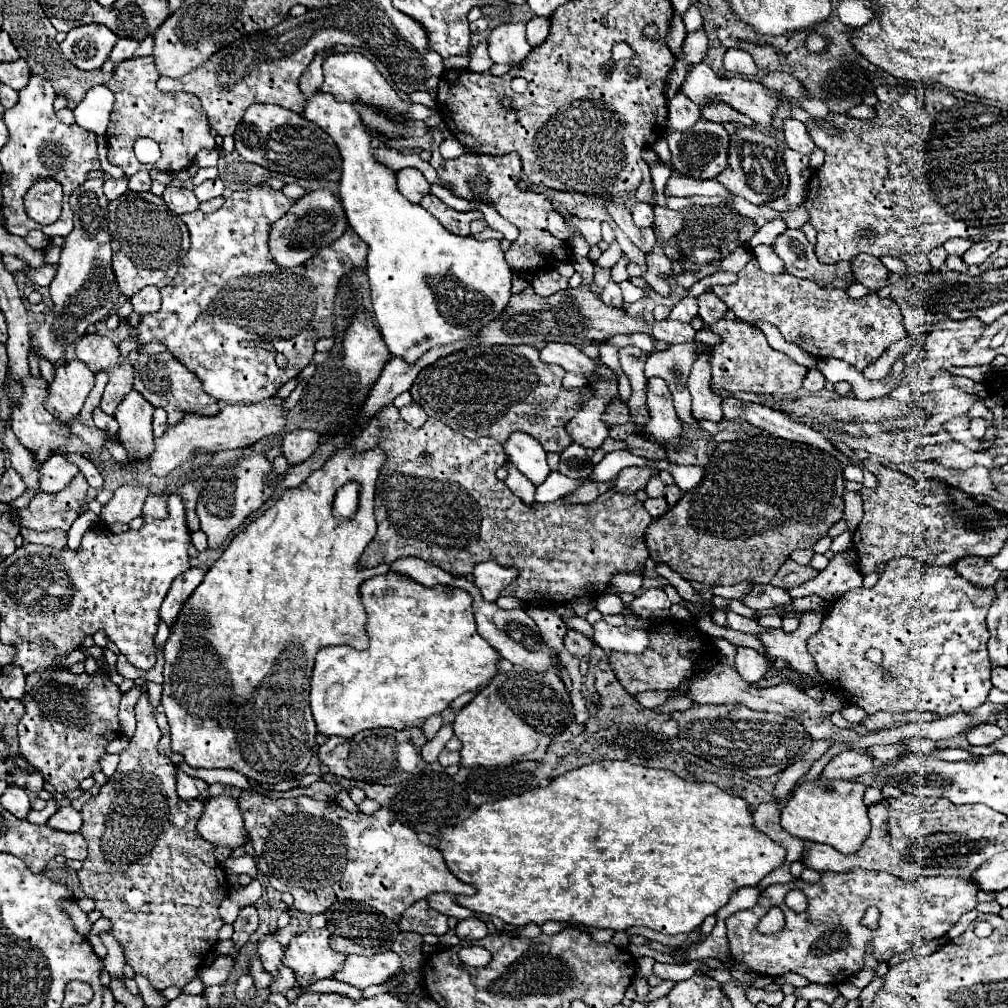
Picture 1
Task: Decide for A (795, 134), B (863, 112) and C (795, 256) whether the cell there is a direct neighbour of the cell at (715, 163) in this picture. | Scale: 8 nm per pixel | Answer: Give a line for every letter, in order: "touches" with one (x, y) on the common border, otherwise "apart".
A: apart
B: apart
C: apart

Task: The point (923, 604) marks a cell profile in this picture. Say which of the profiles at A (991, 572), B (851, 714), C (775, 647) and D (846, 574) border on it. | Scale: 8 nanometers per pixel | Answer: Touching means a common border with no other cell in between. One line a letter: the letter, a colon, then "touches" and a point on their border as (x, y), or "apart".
A: touches (970, 581)
B: touches (857, 705)
C: touches (812, 655)
D: touches (846, 591)

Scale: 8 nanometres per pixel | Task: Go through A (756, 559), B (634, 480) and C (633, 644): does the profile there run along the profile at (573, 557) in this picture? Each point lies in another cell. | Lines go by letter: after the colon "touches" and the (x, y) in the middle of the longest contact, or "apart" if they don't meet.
A: touches (645, 538)
B: touches (623, 493)
C: apart

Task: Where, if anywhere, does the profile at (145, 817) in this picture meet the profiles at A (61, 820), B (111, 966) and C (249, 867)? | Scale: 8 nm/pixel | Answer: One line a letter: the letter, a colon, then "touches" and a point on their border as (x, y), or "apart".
A: touches (81, 821)
B: touches (120, 945)
C: touches (224, 870)

